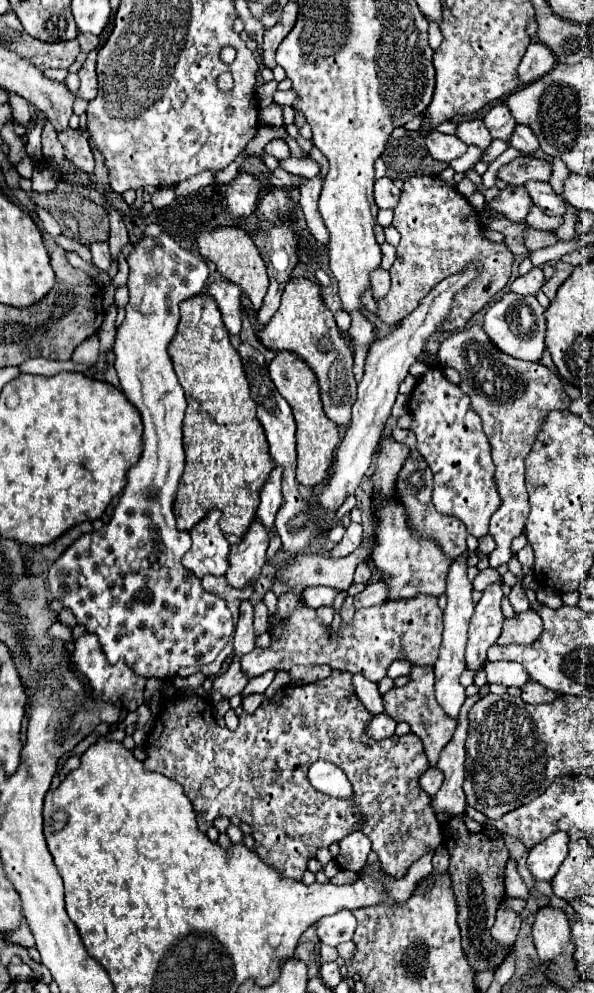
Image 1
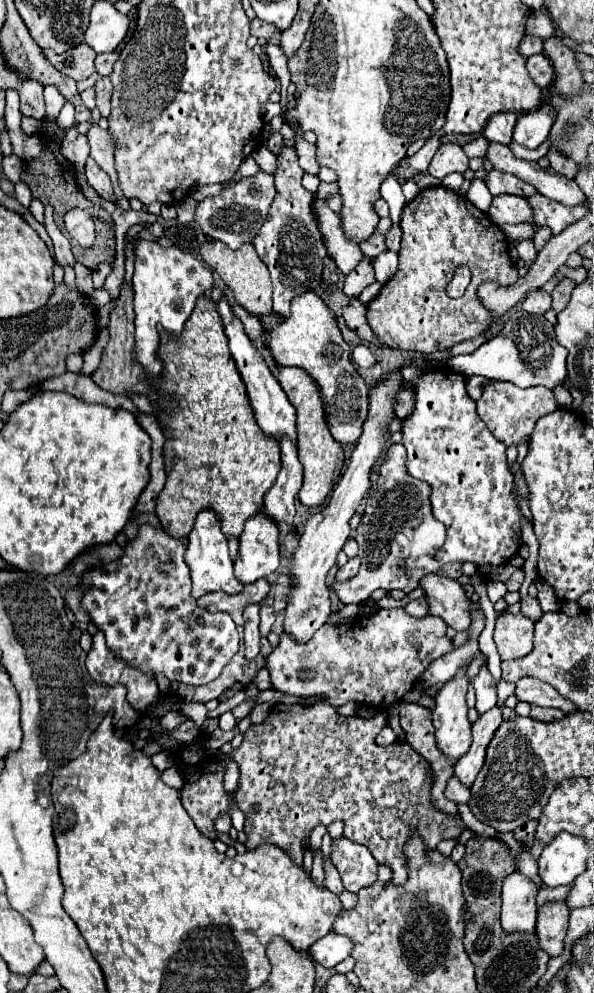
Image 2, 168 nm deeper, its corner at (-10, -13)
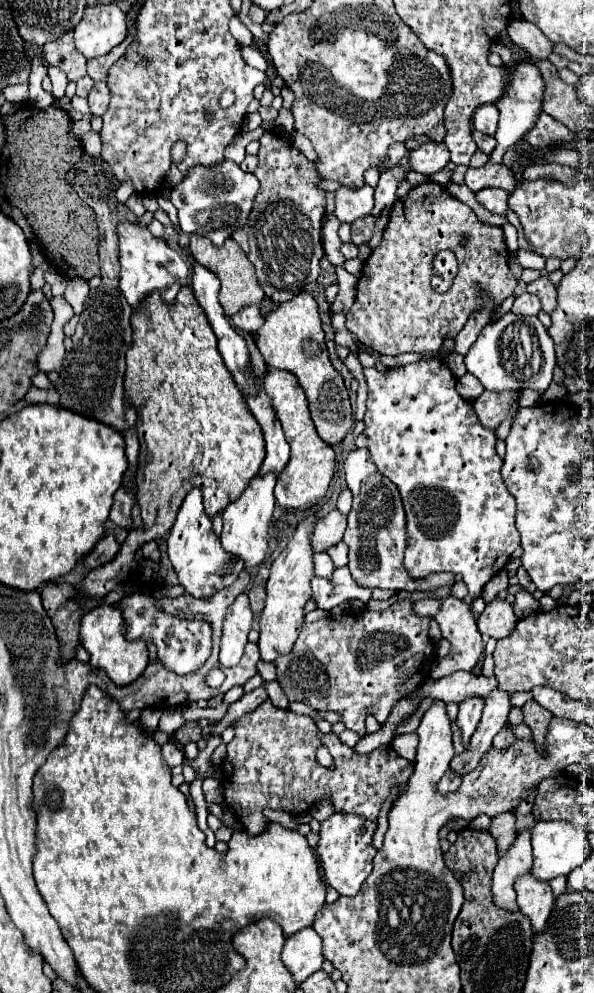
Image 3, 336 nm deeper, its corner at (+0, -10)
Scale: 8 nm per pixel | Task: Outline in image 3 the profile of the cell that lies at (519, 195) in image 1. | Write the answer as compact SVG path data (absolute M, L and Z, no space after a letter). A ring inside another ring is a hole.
M484 188L476 194L476 200L490 210L492 214L500 214L504 216L508 210L508 192L500 190L500 188Z

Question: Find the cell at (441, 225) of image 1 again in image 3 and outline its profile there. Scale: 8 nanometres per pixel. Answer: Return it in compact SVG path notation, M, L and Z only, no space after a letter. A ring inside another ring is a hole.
M424 182L394 202L382 242L364 262L356 302L346 314L346 326L364 346L380 354L438 352L442 340L454 338L464 328L470 312L478 308L476 284L494 298L496 308L516 288L516 278L508 268L502 228L482 224L446 188L436 182ZM440 250L452 250L460 266L454 284L444 294L436 294L430 286L434 276L432 262Z

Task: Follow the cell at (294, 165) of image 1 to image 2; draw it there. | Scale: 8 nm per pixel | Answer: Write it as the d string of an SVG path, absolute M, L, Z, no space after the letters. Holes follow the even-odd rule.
M258 145L258 149L254 149L252 157L254 157L256 165L260 167L260 171L274 173L274 169L276 169L276 155L266 145Z

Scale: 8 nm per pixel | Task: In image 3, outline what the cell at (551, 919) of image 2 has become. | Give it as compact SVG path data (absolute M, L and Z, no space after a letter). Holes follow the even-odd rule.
M526 874L526 878L520 878L520 882L516 882L516 894L520 912L530 918L536 934L544 934L554 908L554 894L548 882L540 882L532 878L532 874Z

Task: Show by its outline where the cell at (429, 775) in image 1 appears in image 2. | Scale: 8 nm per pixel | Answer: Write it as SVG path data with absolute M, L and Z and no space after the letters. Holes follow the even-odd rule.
M452 777L446 785L446 797L452 799L454 803L468 803L471 799L471 791L466 785L460 785L460 781L456 777Z

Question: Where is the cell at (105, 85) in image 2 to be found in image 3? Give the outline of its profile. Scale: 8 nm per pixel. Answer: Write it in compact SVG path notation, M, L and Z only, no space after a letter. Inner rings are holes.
M94 82L90 94L88 94L88 104L94 116L102 116L108 108L110 102L110 94L108 94L108 86L106 82Z

